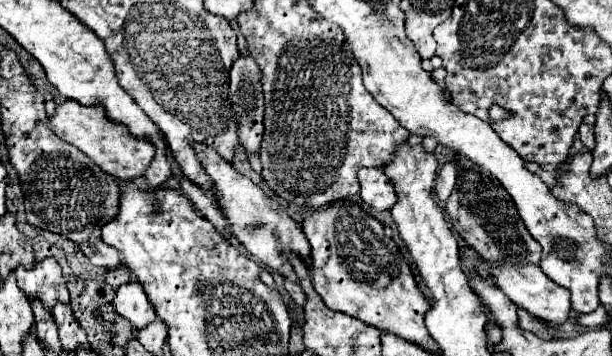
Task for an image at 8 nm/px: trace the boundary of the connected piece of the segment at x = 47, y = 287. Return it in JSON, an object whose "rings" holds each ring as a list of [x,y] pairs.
{"rings":[[[54,257],[36,261],[32,269],[18,267],[16,279],[18,279],[18,287],[22,287],[22,291],[30,299],[32,297],[40,299],[48,309],[52,309],[56,301],[62,303],[70,301],[62,267]]]}

